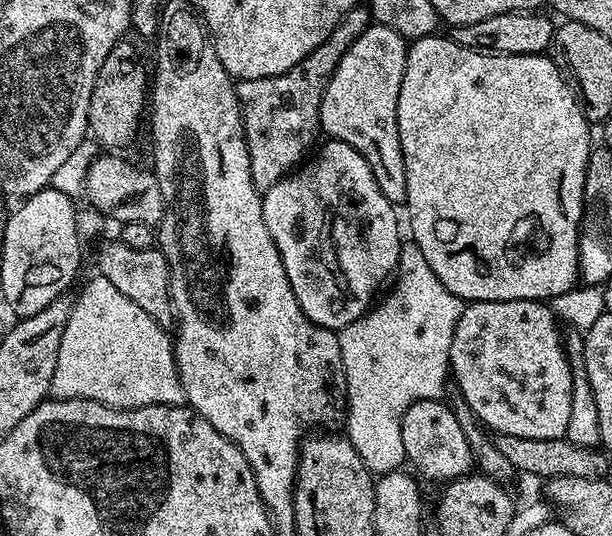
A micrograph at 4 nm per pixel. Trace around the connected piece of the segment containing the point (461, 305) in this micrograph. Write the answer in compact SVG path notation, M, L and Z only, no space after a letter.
M415 241L401 246L395 279L392 292L380 304L377 302L338 332L348 386L346 437L376 477L399 470L405 462L402 417L406 409L423 399L445 398L444 382L450 379L450 345L466 306L465 300L438 281Z

